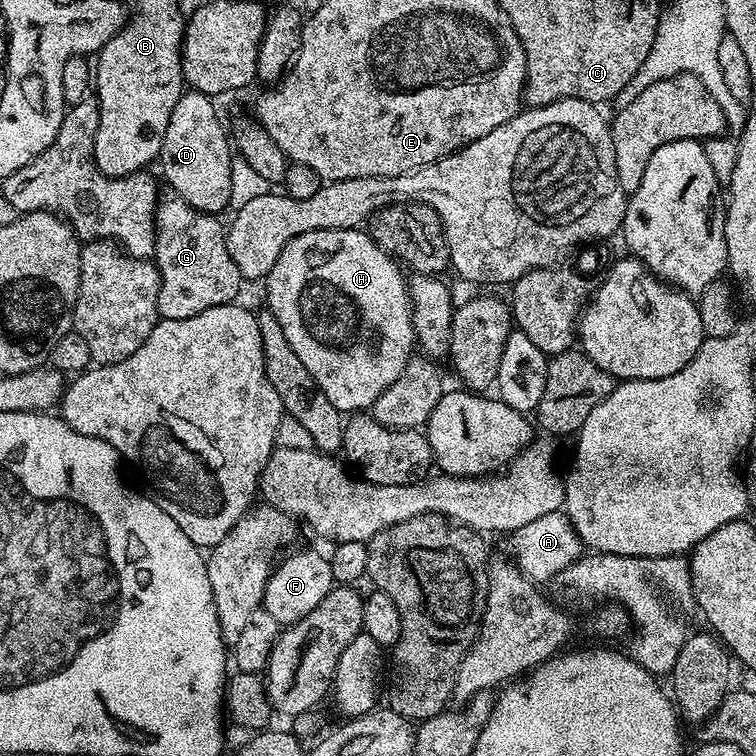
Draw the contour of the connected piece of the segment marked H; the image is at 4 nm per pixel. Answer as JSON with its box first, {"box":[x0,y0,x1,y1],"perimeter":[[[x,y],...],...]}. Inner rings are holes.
{"box":[266,228,416,414],"perimeter":[[[339,228],[338,230],[314,230],[306,234],[298,234],[284,247],[282,254],[274,262],[274,266],[268,271],[266,285],[268,284],[268,304],[267,311],[278,318],[283,332],[286,334],[286,342],[294,349],[294,354],[298,354],[298,359],[302,361],[302,366],[310,370],[314,382],[334,402],[334,406],[342,414],[360,414],[371,409],[374,401],[404,372],[404,367],[408,365],[410,357],[413,355],[412,348],[416,344],[416,331],[412,325],[412,302],[408,299],[408,285],[406,276],[400,273],[401,267],[397,261],[393,260],[388,253],[378,247],[368,235],[367,231],[360,228]]]}

